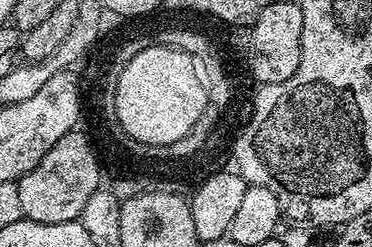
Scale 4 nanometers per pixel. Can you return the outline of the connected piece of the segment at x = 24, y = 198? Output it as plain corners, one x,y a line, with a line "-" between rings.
74,130
63,134
47,154
43,154
43,162
35,166
27,175
16,181
17,204
21,207
20,215
27,220
34,220
40,224
71,224
80,217
83,206
87,206
87,198
95,194
103,184
103,165
97,159
97,149
90,142
84,131

